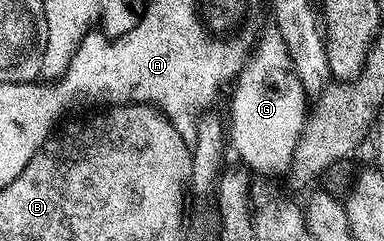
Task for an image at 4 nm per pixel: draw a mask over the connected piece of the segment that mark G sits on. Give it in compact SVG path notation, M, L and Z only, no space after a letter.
M267 25L258 39L258 44L253 44L252 54L242 64L241 71L236 76L238 84L234 87L234 97L230 105L230 119L228 115L228 139L238 150L238 155L243 164L249 167L255 176L279 175L285 176L290 163L292 153L301 135L302 126L305 123L308 110L308 96L302 89L302 83L293 72L294 66L288 53L288 45L284 43L284 37L280 35L277 27Z

